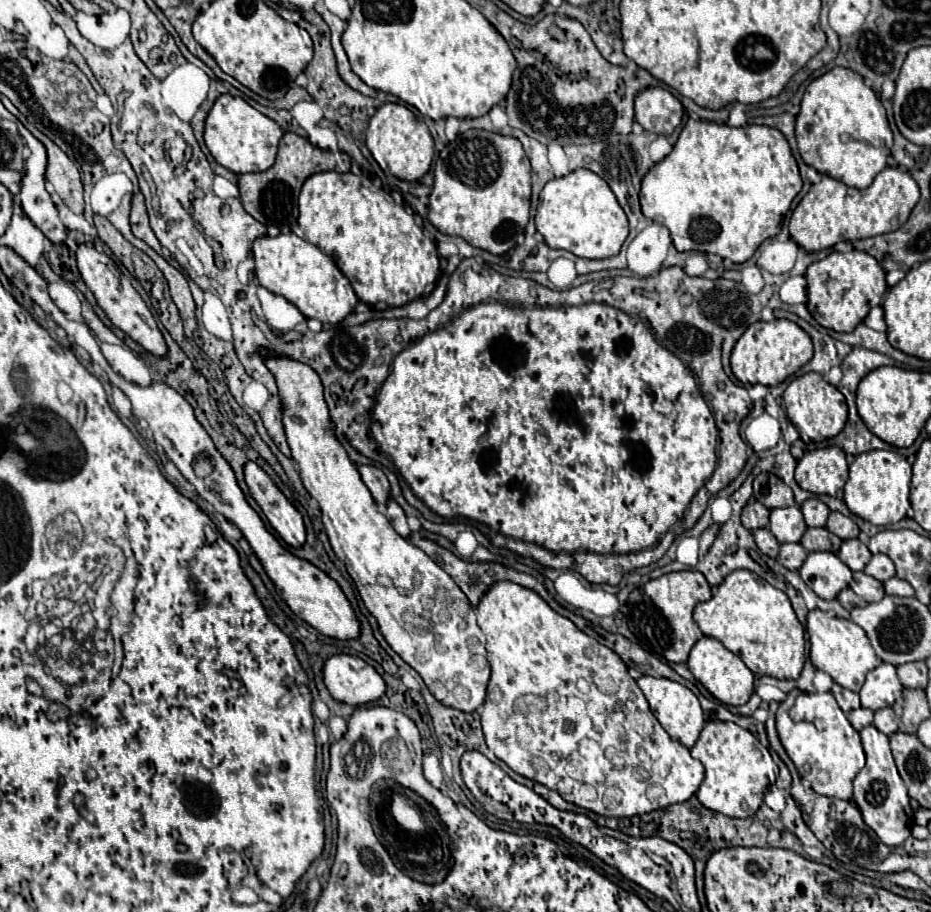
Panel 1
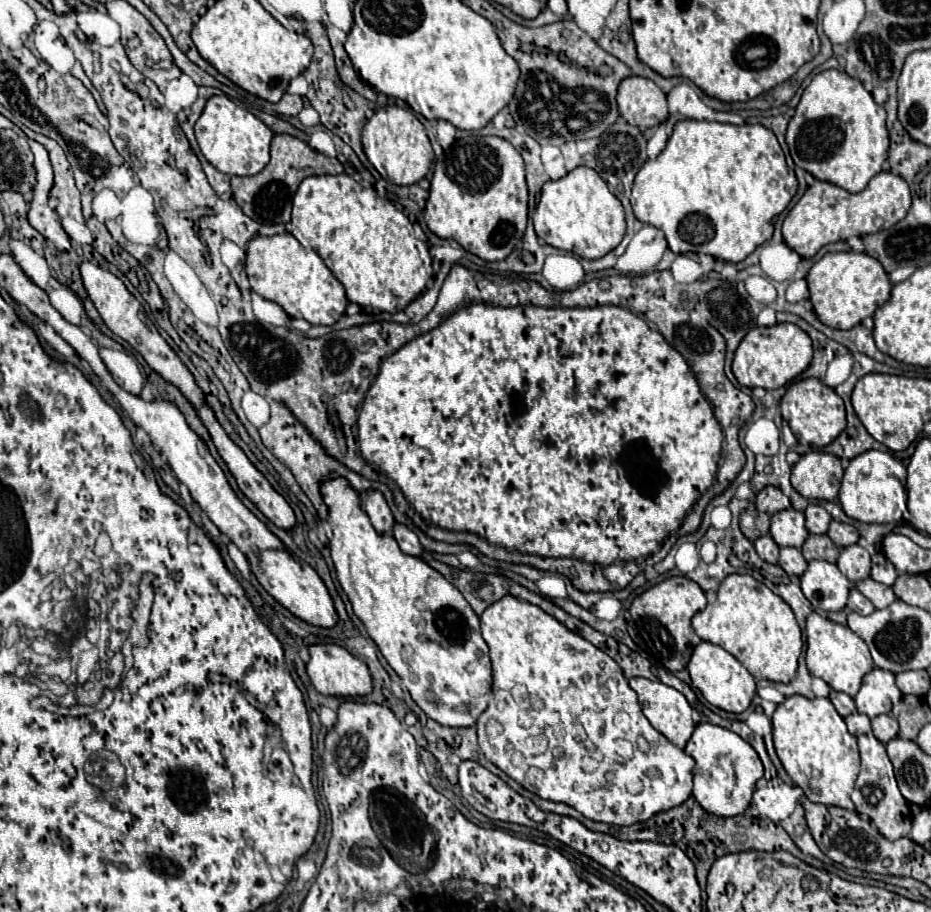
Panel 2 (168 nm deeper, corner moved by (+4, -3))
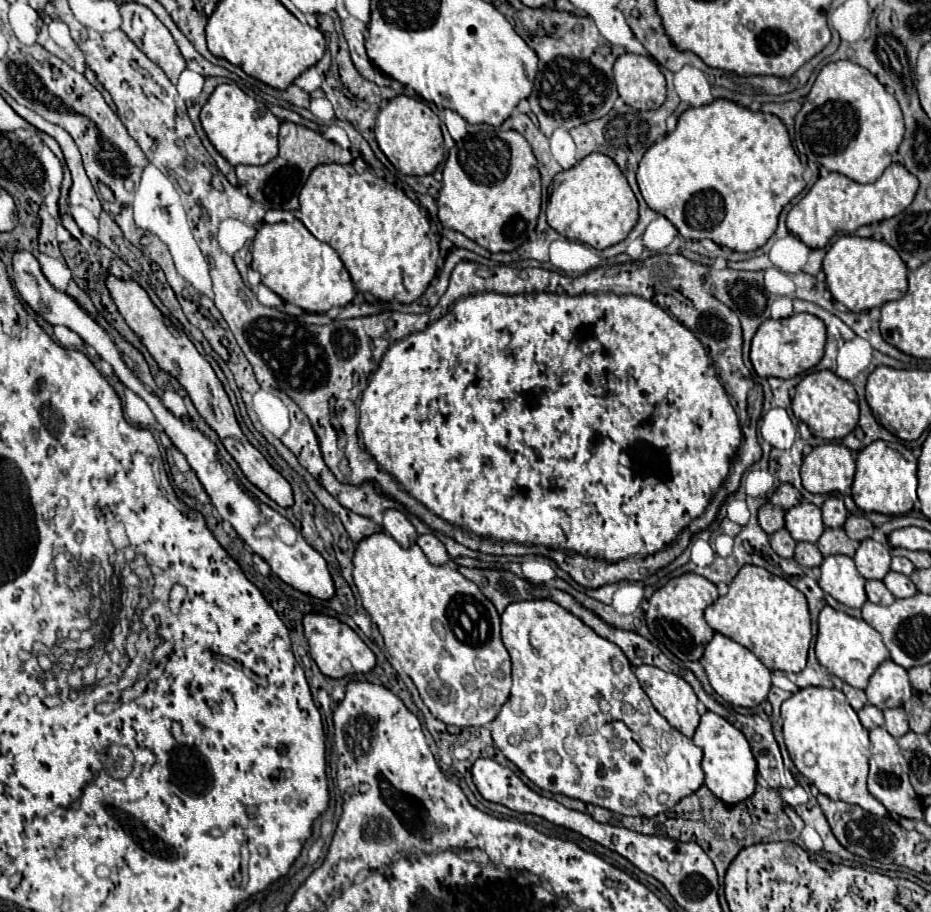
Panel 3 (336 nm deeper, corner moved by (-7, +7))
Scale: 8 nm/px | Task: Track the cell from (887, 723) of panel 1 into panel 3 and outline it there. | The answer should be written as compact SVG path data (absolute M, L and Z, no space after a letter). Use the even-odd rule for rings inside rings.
M888 708L884 710L884 728L894 736L894 738L900 738L902 734L906 734L910 728L908 728L908 716L902 708Z

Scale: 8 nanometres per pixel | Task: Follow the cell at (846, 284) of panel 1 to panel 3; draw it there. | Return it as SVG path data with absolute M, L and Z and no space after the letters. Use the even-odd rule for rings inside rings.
M840 236L824 256L824 272L832 298L844 304L850 312L864 312L882 306L884 302L898 300L908 290L906 264L900 260L898 252L882 240Z

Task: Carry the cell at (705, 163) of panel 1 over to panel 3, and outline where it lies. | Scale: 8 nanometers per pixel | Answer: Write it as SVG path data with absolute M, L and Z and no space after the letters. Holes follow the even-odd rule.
M714 100L708 106L688 108L680 116L676 130L648 148L636 178L646 204L666 216L684 238L708 238L736 252L752 252L768 242L778 228L782 208L804 190L802 170L804 165L796 156L788 130L778 116L750 112L730 100Z

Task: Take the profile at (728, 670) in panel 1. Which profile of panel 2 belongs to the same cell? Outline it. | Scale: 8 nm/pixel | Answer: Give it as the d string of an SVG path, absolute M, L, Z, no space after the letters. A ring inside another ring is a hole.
M701 642L693 650L687 670L691 674L693 686L703 694L703 698L711 706L717 706L725 712L733 712L733 714L745 712L755 696L755 678L745 670L745 666L735 656L731 656L727 650L711 644L711 642Z

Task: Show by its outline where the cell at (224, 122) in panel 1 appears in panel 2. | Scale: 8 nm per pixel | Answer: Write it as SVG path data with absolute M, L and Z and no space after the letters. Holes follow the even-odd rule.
M211 96L207 100L199 120L195 122L195 138L207 162L223 174L253 176L269 164L269 144L273 138L271 128L227 96Z

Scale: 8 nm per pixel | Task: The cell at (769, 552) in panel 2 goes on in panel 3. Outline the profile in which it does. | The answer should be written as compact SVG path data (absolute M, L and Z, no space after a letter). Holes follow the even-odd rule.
M782 528L782 530L778 530L778 532L774 532L774 534L770 536L770 546L772 546L772 550L774 550L778 556L782 556L782 558L792 558L796 540L790 536L788 530Z

